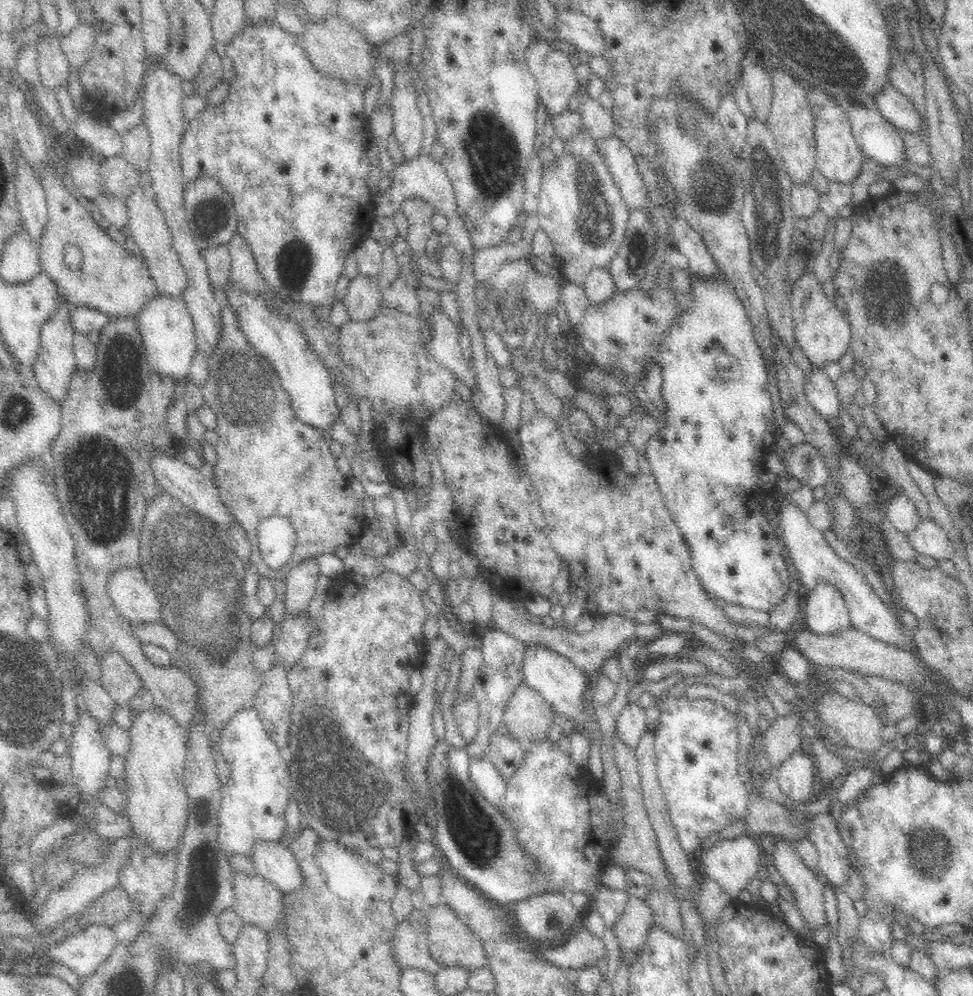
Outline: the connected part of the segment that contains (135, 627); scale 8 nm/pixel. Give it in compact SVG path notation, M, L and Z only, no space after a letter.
M129 622L130 635L142 645L156 645L165 648L168 652L176 651L178 637L174 635L174 631L168 628L164 623L158 622Z

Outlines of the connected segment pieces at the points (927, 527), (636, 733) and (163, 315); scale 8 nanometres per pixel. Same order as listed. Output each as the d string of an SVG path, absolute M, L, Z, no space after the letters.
M933 519L921 520L906 535L908 543L917 555L930 556L948 567L948 562L953 556L953 542Z
M638 701L635 704L625 705L621 710L616 729L618 739L626 745L626 749L632 755L635 754L640 737L647 728L644 722L645 712L638 705Z
M156 295L144 304L133 317L138 335L142 339L146 363L154 373L173 380L184 379L189 374L194 350L197 348L194 327L184 299L178 296Z

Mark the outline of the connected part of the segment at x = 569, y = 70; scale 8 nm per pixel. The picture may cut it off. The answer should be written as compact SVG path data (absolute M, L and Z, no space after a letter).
M540 40L528 47L525 57L537 85L539 101L546 106L547 116L564 112L578 89L575 68L569 62L567 53L554 49L546 40Z

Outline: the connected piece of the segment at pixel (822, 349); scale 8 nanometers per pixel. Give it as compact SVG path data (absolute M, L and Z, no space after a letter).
M804 273L790 294L792 320L799 353L814 367L838 363L849 347L851 330L848 319L838 311L833 299L828 299L814 273Z

